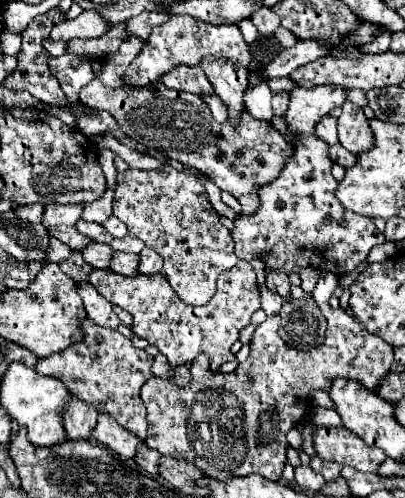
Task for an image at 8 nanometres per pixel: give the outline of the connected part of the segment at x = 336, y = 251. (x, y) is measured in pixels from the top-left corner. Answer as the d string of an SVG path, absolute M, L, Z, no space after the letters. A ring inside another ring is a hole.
M318 85L314 89L296 87L290 91L290 105L282 119L292 135L294 153L282 173L270 185L258 189L258 209L252 215L238 215L234 219L232 237L238 259L258 259L266 269L282 269L286 273L300 273L314 265L322 273L342 275L354 271L372 247L386 241L372 219L342 209L336 197L338 181L332 177L334 163L328 153L330 145L314 135L314 125L334 107L340 107L344 99L346 89L338 85Z

